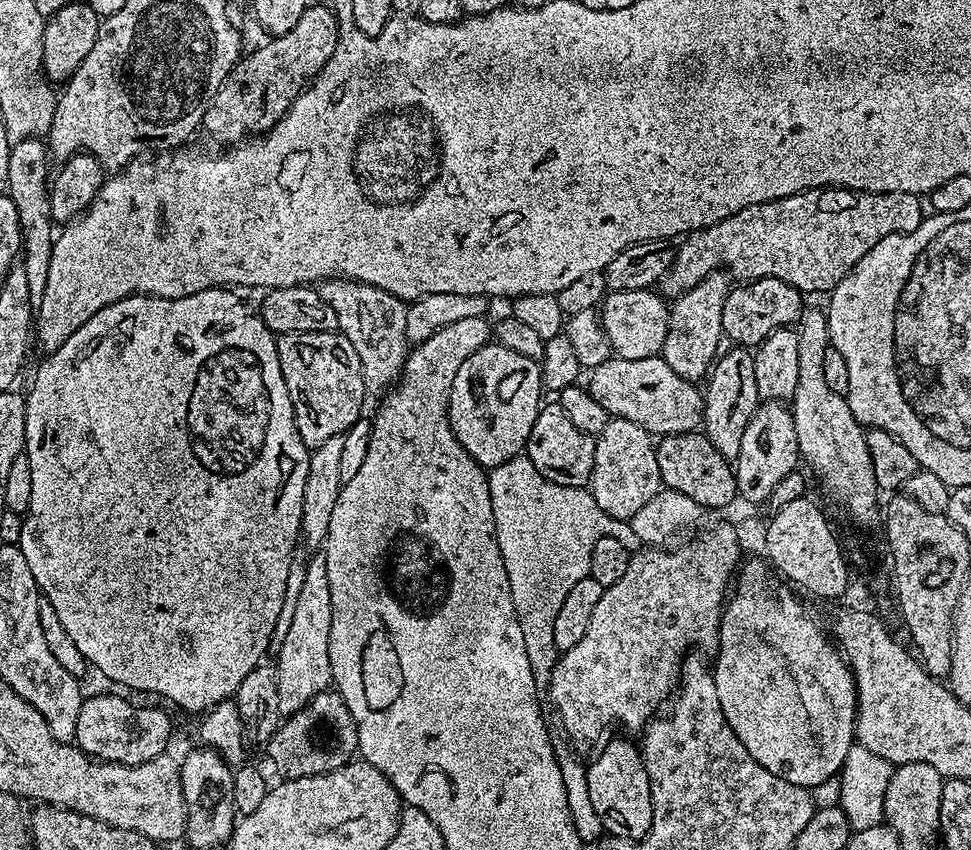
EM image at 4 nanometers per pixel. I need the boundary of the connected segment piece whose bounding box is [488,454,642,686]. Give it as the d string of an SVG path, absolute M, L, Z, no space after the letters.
M526 454L491 469L488 485L498 550L502 550L502 562L508 568L510 594L514 594L514 610L526 642L526 658L530 658L537 685L544 686L558 659L554 618L558 618L566 594L589 575L594 544L607 536L618 539L629 550L639 549L642 543L631 523L606 515L588 488L558 486L558 482L542 478Z

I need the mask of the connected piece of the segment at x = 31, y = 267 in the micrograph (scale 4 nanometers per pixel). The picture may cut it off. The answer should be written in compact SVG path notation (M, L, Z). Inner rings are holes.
M43 139L15 141L8 149L6 166L6 194L18 210L20 238L22 241L22 263L26 270L26 279L30 290L30 306L38 309L42 306L42 294L46 294L46 277L50 275L50 254L54 239L54 221L50 214L48 190L50 187L50 154Z

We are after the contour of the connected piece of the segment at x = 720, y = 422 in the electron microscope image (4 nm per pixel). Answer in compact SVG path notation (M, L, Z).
M729 347L717 355L703 385L704 419L702 431L710 438L714 450L727 460L735 461L742 447L742 437L746 434L746 426L750 426L750 418L754 418L762 401L758 394L758 382L754 382L754 358L747 348Z

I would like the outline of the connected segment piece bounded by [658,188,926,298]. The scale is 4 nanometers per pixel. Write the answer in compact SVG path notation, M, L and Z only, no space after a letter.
M807 188L805 192L793 196L746 206L746 210L738 210L738 214L714 226L687 233L679 241L674 262L658 288L665 297L675 298L702 282L702 278L706 278L711 272L727 270L731 279L736 282L777 276L802 294L831 294L838 282L842 282L842 278L850 274L856 263L866 258L866 254L870 254L870 250L878 246L878 242L882 242L882 238L918 230L918 226L926 218L926 208L924 212L923 207L925 205L921 197L914 194L855 192L852 188Z

